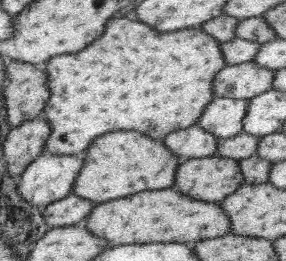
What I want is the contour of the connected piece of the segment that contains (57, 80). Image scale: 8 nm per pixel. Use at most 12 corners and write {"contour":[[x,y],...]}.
{"contour":[[199,27],[104,35],[41,66],[44,151],[192,126],[225,65]]}

